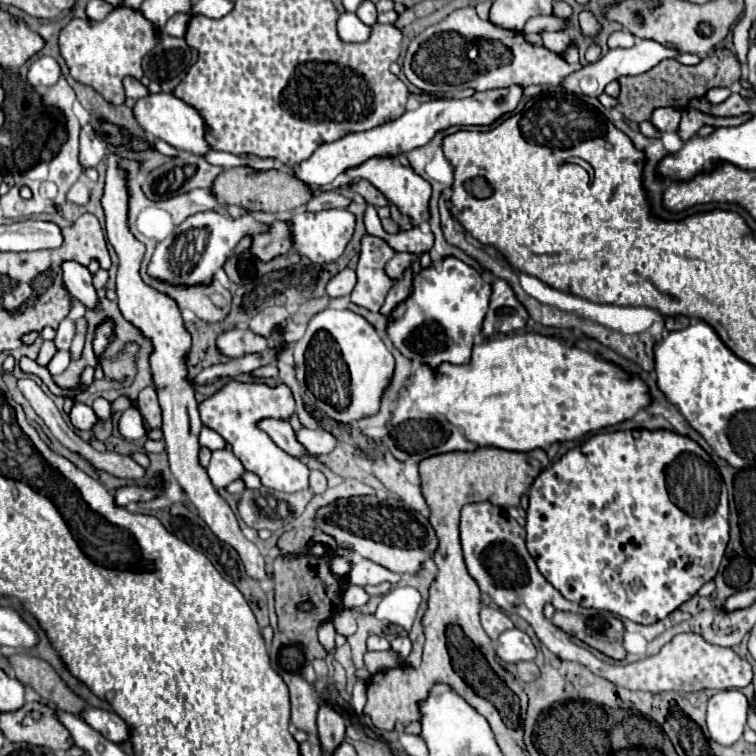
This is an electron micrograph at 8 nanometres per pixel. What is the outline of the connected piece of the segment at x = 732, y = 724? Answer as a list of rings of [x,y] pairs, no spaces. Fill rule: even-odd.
[[[738,689],[718,691],[708,699],[708,731],[714,741],[722,745],[732,745],[738,741],[746,727],[748,699]]]

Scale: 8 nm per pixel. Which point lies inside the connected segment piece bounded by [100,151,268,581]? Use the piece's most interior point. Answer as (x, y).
(156, 315)

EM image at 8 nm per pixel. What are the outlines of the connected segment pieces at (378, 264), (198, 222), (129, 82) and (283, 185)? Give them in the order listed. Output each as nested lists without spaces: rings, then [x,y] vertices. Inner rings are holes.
[[[366,235],[362,239],[360,261],[356,267],[358,283],[350,295],[352,303],[366,307],[370,311],[380,311],[384,305],[386,293],[392,287],[392,279],[384,273],[384,265],[394,257],[392,251],[382,239]]]
[[[202,211],[190,215],[184,223],[180,223],[170,237],[156,245],[152,261],[148,265],[148,273],[152,277],[178,283],[178,285],[202,285],[208,283],[216,269],[224,265],[224,261],[232,255],[232,249],[244,235],[258,235],[270,229],[268,223],[258,221],[254,213],[244,213],[238,219],[228,217],[220,211]]]
[[[124,79],[124,89],[126,89],[126,95],[128,97],[132,97],[134,101],[138,101],[138,99],[142,99],[142,97],[146,97],[150,91],[148,91],[148,87],[144,87],[140,81],[136,81],[136,79]]]
[[[252,167],[226,169],[216,177],[212,191],[216,193],[220,203],[230,203],[244,211],[264,211],[264,213],[292,211],[306,205],[312,199],[312,189],[306,187],[306,183],[302,183],[300,179],[294,179],[294,173],[282,169],[268,169],[264,173]]]

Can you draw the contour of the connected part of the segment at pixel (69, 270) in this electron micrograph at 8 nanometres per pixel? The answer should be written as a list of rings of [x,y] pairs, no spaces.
[[[78,261],[62,263],[62,279],[70,295],[74,295],[84,307],[96,305],[96,289],[92,285],[92,275],[88,267],[80,265]]]

